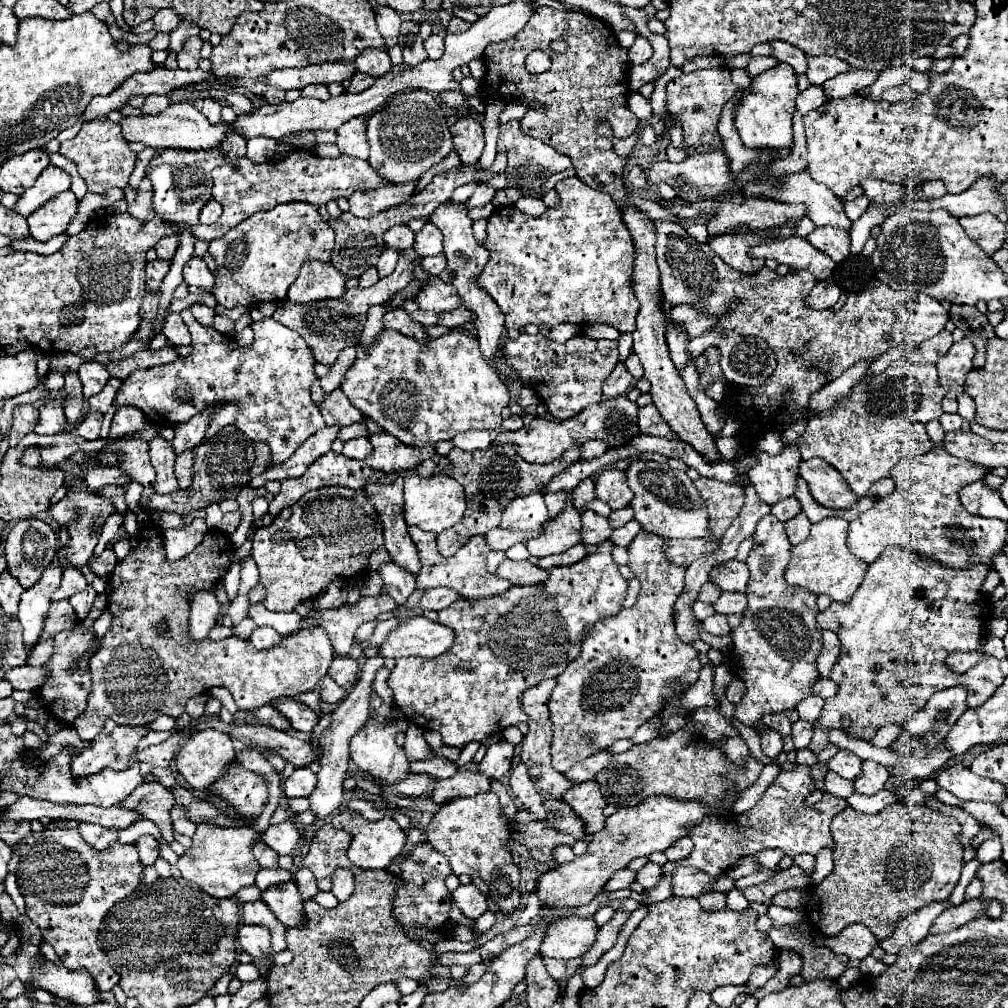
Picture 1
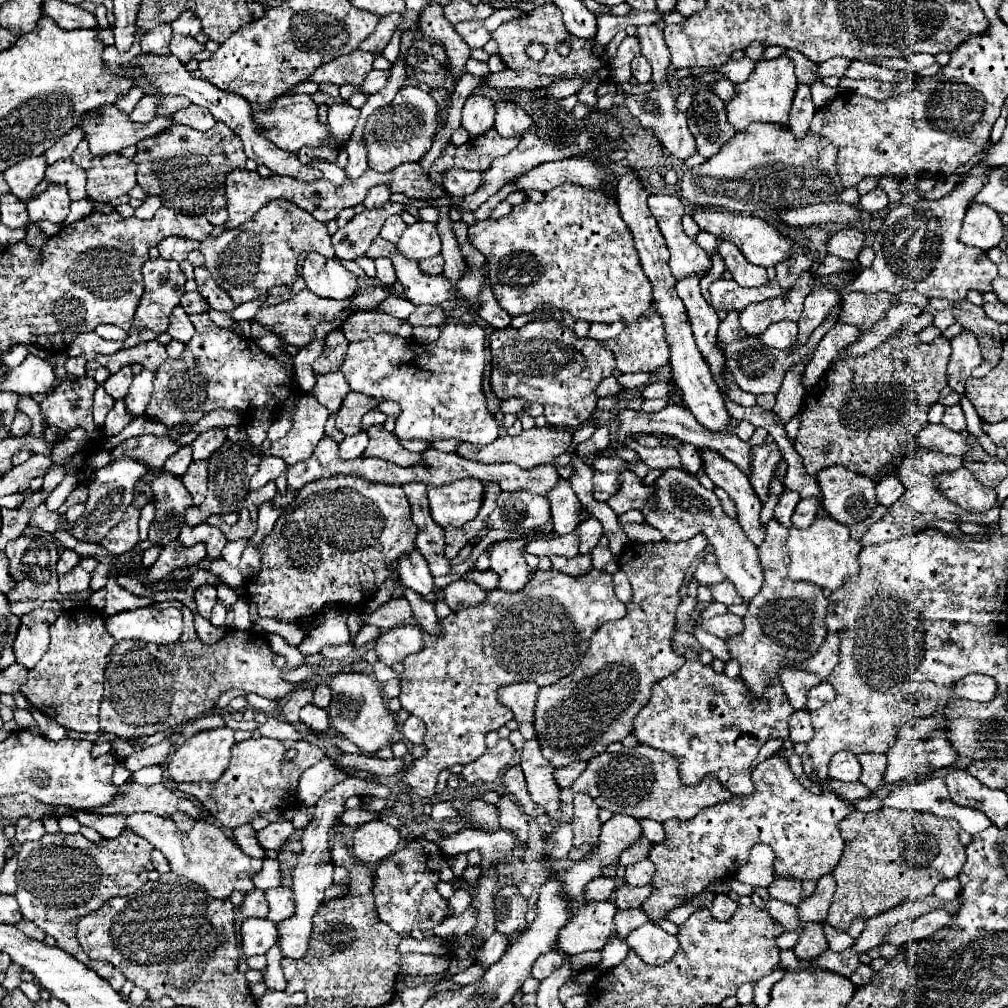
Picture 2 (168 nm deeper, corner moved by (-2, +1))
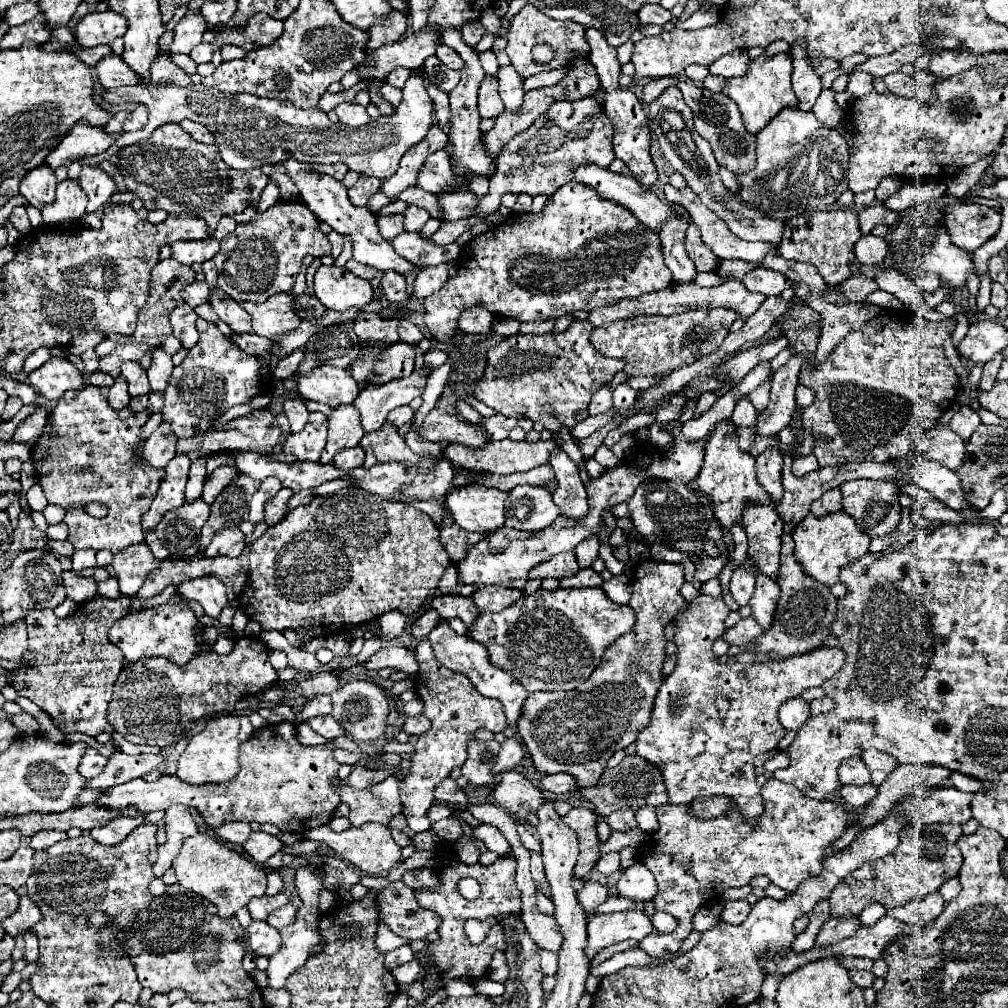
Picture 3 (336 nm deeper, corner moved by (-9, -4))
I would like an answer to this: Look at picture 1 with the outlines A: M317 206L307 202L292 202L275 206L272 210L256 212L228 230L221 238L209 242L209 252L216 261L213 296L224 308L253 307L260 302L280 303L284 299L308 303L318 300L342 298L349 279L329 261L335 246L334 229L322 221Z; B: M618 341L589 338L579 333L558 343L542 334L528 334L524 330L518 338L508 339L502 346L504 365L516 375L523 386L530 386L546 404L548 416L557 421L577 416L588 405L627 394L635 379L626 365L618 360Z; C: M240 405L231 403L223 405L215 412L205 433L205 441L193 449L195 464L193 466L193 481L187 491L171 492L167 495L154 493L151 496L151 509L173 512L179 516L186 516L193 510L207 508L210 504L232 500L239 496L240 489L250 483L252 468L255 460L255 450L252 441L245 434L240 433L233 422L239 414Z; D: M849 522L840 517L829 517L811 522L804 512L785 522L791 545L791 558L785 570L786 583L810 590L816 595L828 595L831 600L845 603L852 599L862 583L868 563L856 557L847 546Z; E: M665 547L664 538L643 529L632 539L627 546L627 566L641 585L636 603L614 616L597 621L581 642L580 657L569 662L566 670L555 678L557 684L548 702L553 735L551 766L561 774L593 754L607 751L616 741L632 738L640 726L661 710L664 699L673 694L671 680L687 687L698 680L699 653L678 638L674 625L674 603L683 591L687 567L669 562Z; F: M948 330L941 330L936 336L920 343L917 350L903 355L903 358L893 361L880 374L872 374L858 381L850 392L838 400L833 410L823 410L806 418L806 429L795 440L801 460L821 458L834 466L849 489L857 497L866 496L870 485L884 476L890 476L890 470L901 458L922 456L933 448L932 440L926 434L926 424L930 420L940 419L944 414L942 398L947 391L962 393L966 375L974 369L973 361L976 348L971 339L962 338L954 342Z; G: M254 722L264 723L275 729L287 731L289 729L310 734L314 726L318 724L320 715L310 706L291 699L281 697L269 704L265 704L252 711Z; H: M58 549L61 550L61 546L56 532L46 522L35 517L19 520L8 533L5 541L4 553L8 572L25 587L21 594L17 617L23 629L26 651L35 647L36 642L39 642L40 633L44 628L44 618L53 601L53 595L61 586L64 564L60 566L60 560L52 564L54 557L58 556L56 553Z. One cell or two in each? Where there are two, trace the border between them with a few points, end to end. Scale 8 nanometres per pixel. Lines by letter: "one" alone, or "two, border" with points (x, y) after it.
A: two, border (328, 261), (314, 258), (308, 259), (301, 266), (297, 277), (288, 287), (287, 298)
B: two, border (619, 361), (603, 381), (602, 395), (604, 397)
C: two, border (232, 425), (228, 424), (205, 441)
D: two, border (812, 522), (807, 537), (803, 541), (791, 545)
E: one
F: two, border (954, 342), (936, 363), (938, 382), (947, 390)
G: two, border (274, 702), (275, 707), (289, 721), (291, 727)
H: two, border (51, 563), (43, 571), (39, 579), (29, 588), (25, 589)

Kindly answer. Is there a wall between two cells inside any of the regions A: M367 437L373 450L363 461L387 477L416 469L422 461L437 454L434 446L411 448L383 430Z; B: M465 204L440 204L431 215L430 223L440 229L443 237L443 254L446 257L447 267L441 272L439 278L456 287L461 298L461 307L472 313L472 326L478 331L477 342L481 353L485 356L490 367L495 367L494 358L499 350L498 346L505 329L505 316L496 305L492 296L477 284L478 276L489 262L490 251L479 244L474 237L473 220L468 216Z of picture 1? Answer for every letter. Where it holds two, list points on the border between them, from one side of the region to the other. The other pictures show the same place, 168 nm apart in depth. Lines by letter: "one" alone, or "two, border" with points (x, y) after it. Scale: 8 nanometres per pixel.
A: one
B: one

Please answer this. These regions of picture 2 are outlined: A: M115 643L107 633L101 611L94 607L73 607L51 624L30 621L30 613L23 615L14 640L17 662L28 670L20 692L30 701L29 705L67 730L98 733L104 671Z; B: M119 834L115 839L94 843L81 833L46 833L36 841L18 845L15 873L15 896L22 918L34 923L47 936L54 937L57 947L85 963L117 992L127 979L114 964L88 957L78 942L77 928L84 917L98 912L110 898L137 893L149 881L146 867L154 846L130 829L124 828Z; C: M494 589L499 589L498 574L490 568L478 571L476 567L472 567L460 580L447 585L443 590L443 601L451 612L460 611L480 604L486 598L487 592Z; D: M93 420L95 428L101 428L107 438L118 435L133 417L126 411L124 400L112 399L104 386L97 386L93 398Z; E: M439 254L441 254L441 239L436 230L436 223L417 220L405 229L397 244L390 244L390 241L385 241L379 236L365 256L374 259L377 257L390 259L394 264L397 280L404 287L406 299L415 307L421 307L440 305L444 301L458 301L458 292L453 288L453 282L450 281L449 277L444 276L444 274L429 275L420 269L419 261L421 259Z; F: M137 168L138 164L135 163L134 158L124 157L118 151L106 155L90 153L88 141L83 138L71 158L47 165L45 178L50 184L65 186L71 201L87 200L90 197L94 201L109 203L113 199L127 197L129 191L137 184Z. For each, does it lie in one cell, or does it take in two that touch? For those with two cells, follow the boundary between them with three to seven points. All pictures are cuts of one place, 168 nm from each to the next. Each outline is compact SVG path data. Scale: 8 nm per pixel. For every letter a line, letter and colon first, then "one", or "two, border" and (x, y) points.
A: two, border (49, 624), (48, 647), (37, 663), (28, 670)
B: one
C: two, border (461, 577), (463, 580), (474, 581), (487, 591)
D: two, border (115, 400), (105, 416), (101, 428)
E: two, border (396, 244), (395, 246), (403, 254), (409, 258), (414, 258), (418, 262)
F: two, border (71, 157), (86, 175), (86, 193), (88, 196)

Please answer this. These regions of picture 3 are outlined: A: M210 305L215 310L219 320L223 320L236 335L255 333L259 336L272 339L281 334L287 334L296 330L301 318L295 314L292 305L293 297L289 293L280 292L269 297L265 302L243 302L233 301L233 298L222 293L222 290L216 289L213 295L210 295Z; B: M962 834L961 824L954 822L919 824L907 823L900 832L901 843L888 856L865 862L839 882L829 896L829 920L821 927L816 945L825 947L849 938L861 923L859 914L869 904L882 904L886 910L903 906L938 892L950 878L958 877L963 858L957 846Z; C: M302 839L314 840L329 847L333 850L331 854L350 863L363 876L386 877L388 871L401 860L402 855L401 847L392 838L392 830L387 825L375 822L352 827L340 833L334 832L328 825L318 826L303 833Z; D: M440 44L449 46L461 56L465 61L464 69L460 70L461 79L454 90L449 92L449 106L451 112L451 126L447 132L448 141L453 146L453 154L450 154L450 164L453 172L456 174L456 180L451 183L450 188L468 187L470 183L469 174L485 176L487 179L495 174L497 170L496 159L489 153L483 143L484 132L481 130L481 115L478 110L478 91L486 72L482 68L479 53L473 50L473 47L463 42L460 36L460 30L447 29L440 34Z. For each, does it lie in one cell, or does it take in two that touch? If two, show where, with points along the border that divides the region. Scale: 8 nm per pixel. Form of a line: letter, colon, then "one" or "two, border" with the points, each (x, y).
A: two, border (241, 303), (240, 306), (251, 318), (252, 332)
B: two, border (858, 915), (844, 916), (831, 917)
C: one
D: one

